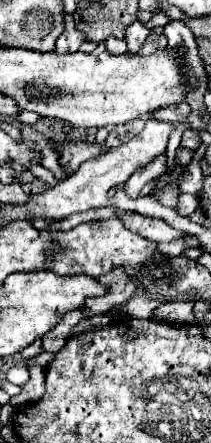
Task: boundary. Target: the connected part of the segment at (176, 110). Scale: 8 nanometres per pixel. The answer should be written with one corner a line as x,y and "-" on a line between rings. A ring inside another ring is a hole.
184,102
184,104
172,104
168,108
162,108
158,112
154,112
152,116
156,120
164,120
164,122
172,122
172,124
178,124
178,122
186,122
190,114
190,106

